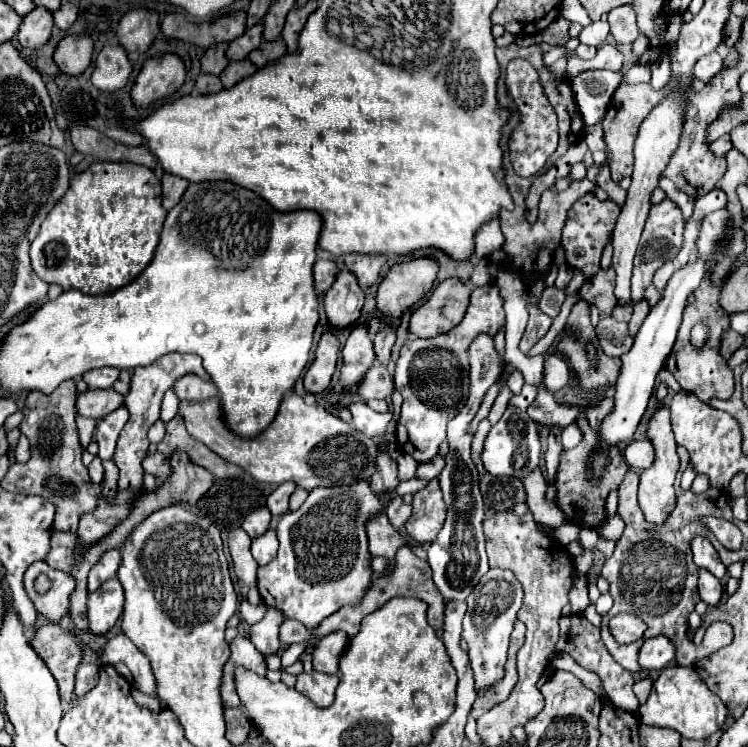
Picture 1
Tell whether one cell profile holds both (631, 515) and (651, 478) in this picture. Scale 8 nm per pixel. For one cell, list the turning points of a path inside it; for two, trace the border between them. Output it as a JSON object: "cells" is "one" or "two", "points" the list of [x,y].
{"cells":"two","points":[[639,475],[637,500],[644,514],[644,519],[648,523],[662,526],[676,508],[677,499]]}

